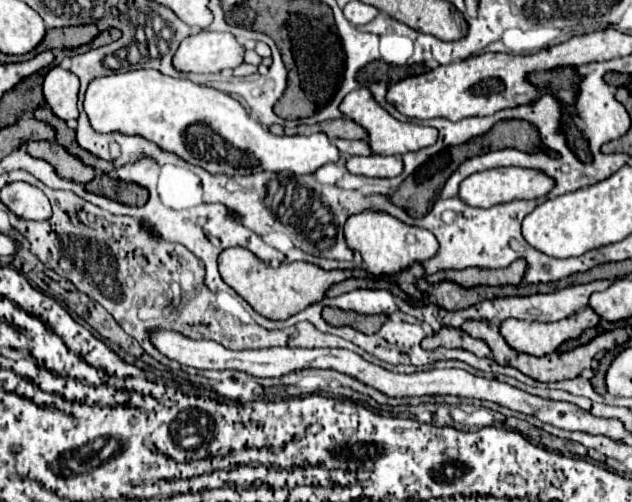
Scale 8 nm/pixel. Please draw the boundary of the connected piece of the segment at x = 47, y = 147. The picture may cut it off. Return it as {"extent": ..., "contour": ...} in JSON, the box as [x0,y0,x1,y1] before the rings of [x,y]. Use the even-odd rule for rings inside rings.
{"extent":[26,141,94,183],"contour":[[[28,141],[26,149],[34,159],[42,159],[42,161],[50,163],[56,169],[58,177],[62,177],[62,179],[70,179],[76,183],[88,183],[94,177],[92,167],[82,165],[80,159],[68,155],[66,149],[60,147],[58,143],[52,145],[50,141]]]}

